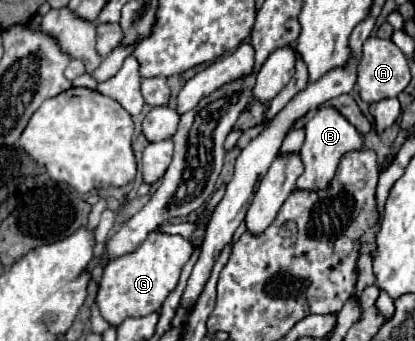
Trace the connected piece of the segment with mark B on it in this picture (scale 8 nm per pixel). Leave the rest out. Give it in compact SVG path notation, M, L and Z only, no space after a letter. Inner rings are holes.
M321 107L305 125L307 137L305 143L301 147L301 159L305 165L303 175L297 179L297 187L305 189L305 191L317 191L317 189L325 189L329 185L329 181L335 175L335 169L339 165L339 159L353 149L361 149L363 147L363 139L361 133L335 109L335 107Z

